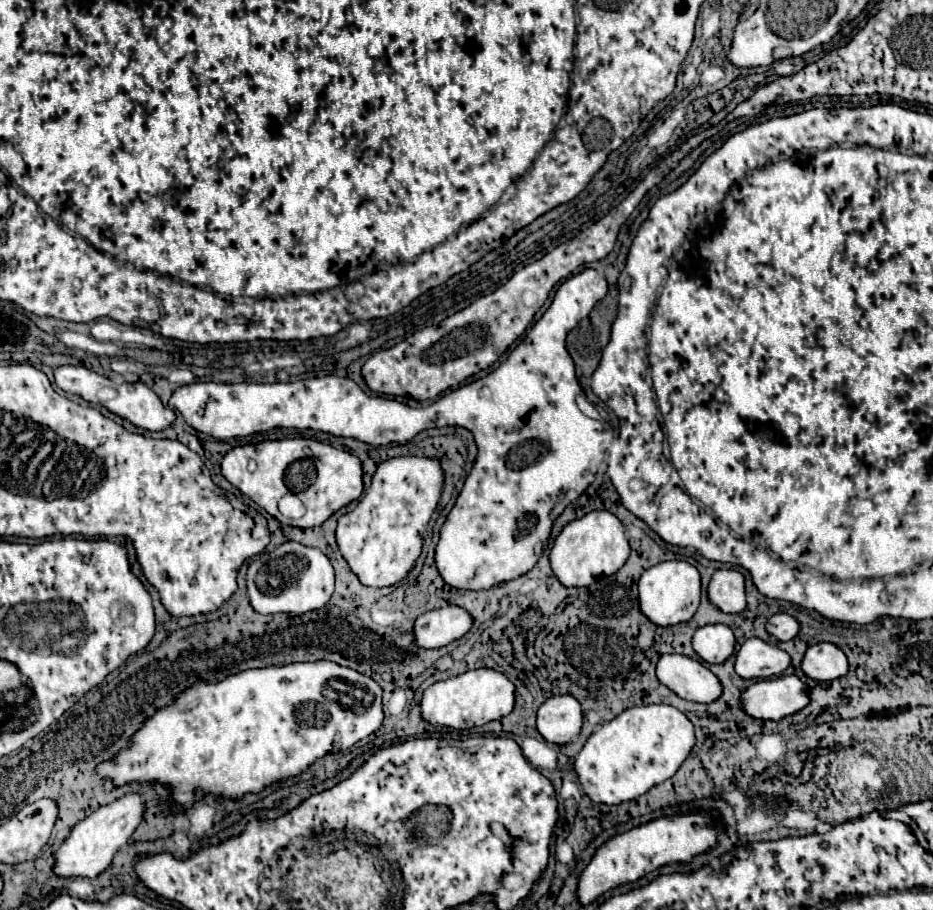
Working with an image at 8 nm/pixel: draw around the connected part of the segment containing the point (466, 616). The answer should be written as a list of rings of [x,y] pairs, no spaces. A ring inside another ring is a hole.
[[[459,605],[431,609],[417,617],[415,641],[425,649],[439,649],[461,639],[473,625],[471,613]]]

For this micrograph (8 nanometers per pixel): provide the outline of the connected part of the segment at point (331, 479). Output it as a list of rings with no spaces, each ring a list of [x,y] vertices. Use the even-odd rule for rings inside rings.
[[[279,439],[233,447],[221,461],[221,473],[231,485],[235,485],[243,495],[255,501],[269,515],[279,519],[283,525],[295,527],[321,525],[325,519],[331,517],[331,513],[349,505],[351,501],[357,501],[363,493],[361,461],[347,451],[335,449],[315,439]],[[287,477],[299,477],[299,481]],[[291,489],[297,489],[295,493],[307,507],[307,513],[301,519],[287,519],[277,509],[277,501]]]

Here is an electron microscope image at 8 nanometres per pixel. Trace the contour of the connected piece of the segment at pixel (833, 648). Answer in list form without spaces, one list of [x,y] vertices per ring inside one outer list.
[[[833,643],[811,645],[803,657],[803,671],[807,677],[817,681],[839,679],[847,673],[849,661],[847,655]]]

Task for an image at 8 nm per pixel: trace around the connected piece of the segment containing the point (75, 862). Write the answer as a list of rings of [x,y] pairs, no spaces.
[[[127,793],[113,803],[99,807],[73,827],[71,835],[65,839],[55,855],[57,861],[53,871],[61,877],[97,877],[111,865],[111,859],[119,851],[119,847],[123,847],[131,839],[133,831],[143,821],[143,813],[145,801],[141,793]]]

